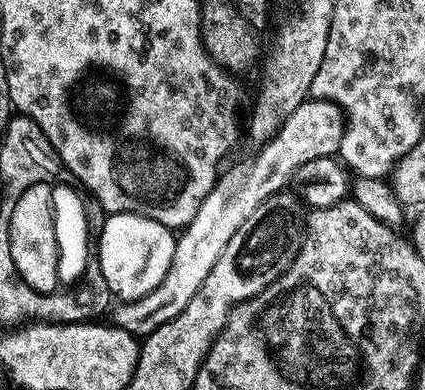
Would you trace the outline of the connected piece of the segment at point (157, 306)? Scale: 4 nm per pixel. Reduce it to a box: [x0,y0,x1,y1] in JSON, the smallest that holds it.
[115,98,344,337]

